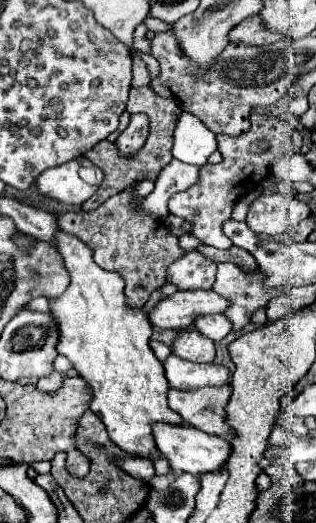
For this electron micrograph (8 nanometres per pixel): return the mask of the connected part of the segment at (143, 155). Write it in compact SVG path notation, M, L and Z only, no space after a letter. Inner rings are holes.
M149 86L145 88L131 88L129 92L128 101L126 104L126 111L130 114L144 113L149 116L151 120L151 134L147 138L147 144L139 152L135 152L133 156L121 156L121 152L117 152L117 146L111 144L109 140L99 142L97 146L93 146L85 156L103 170L105 180L103 184L97 188L97 192L81 206L83 212L93 212L95 208L99 208L109 196L125 190L131 180L139 180L139 178L147 178L147 180L155 180L159 176L159 172L173 160L171 156L171 146L173 146L173 130L177 126L177 120L181 116L181 108L169 100L169 98L161 98L157 96Z

